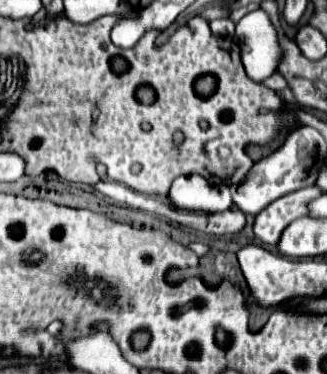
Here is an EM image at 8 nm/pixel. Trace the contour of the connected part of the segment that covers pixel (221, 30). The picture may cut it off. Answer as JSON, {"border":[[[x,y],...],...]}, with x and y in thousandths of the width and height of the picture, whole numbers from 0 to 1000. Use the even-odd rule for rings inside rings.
{"border":[[[703,51],[642,56],[642,78],[661,99],[709,99],[716,94],[716,61]]]}

